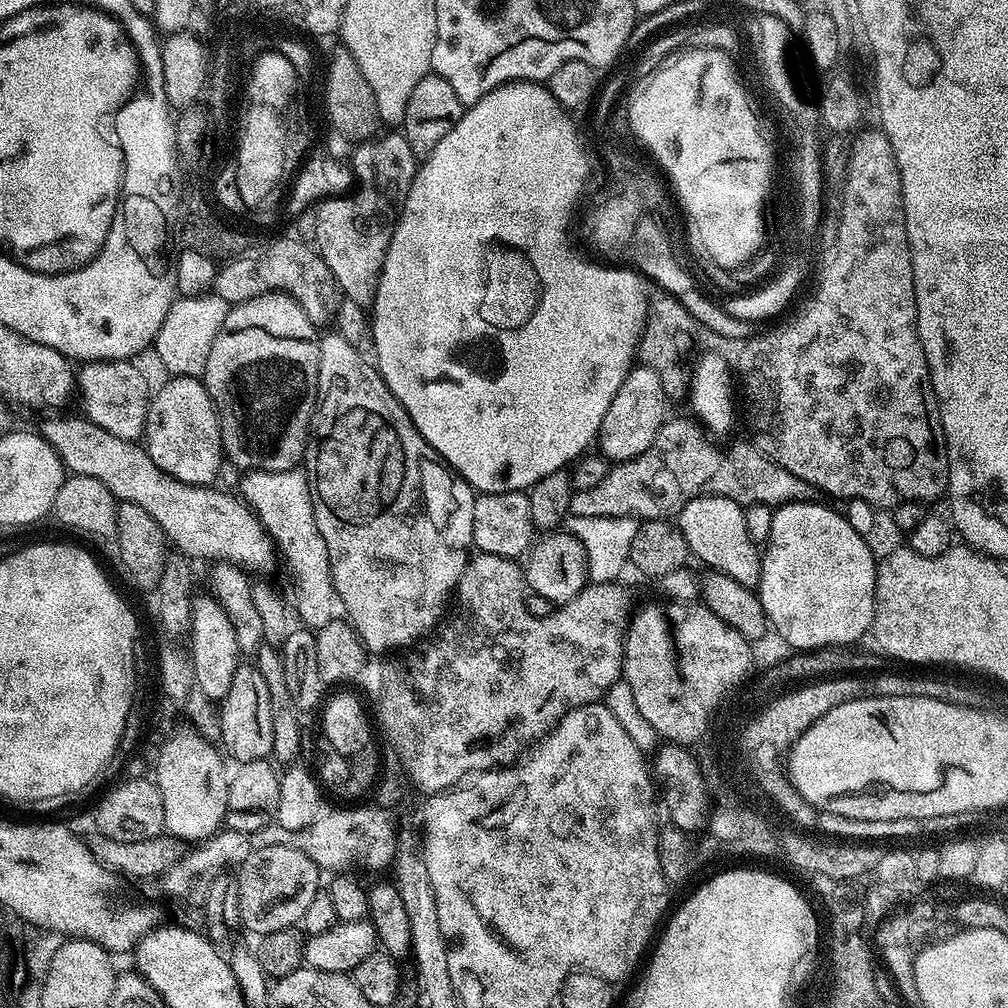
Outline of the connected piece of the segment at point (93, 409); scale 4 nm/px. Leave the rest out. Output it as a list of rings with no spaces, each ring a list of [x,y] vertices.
[[[93,360],[81,368],[84,369],[78,372],[78,396],[84,399],[83,415],[118,438],[139,441],[144,435],[150,393],[133,361]]]

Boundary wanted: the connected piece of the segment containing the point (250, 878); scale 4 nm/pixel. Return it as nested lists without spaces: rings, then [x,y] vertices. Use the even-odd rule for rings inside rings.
[[[266,846],[262,850],[254,850],[239,863],[234,873],[239,923],[256,932],[257,937],[299,925],[306,914],[306,906],[310,906],[310,898],[314,898],[314,894],[322,888],[320,867],[302,851],[289,846]]]

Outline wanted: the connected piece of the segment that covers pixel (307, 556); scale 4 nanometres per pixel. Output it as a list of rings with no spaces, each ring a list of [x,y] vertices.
[[[301,470],[290,472],[245,471],[240,480],[239,495],[256,513],[279,553],[288,558],[292,572],[300,583],[300,600],[294,606],[297,617],[309,629],[326,626],[326,622],[345,619],[344,603],[332,584],[332,567],[326,554],[326,542],[318,534],[318,522],[314,522],[314,506],[309,473]]]

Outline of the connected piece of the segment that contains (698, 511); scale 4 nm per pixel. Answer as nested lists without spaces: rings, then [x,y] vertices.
[[[707,494],[699,496],[686,502],[686,506],[678,513],[678,527],[680,533],[686,538],[689,553],[695,559],[697,556],[705,564],[703,566],[705,569],[726,574],[730,578],[734,578],[734,582],[742,582],[742,586],[747,588],[759,589],[760,575],[762,574],[760,565],[762,552],[757,541],[752,540],[750,534],[746,534],[746,518],[741,504],[725,496],[709,496]]]

